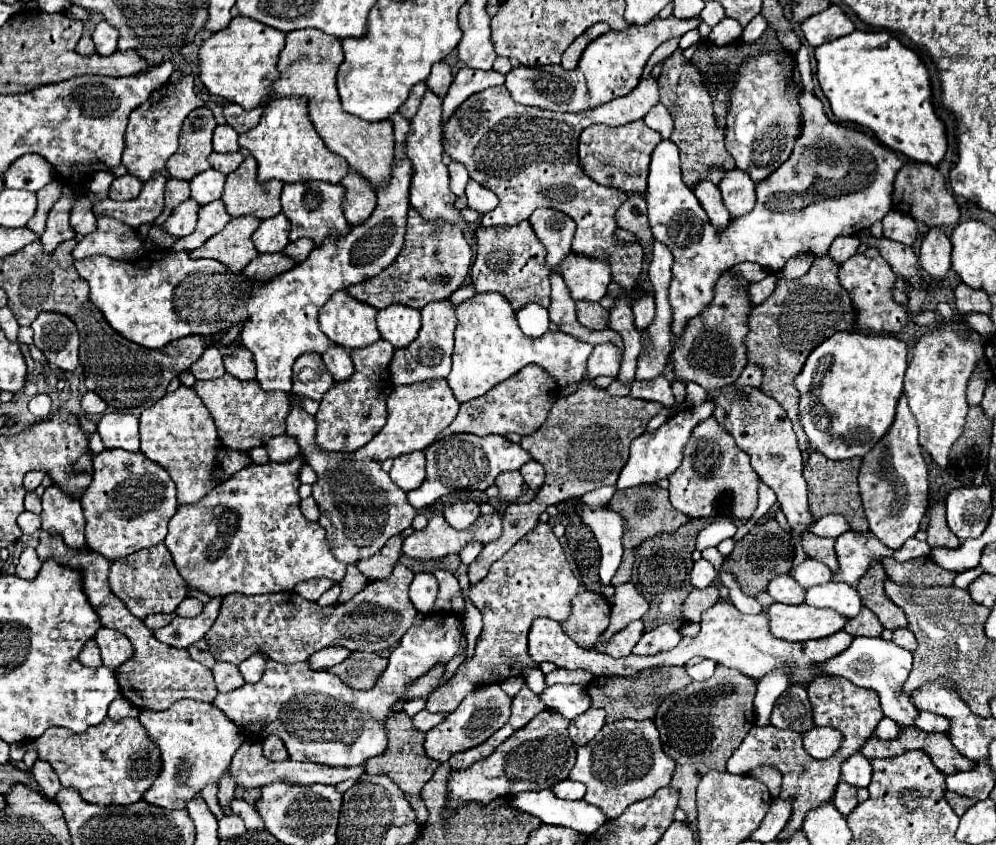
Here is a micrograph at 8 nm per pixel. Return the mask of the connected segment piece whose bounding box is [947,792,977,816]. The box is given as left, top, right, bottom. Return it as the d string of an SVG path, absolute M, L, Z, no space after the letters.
M947 792L947 802L949 802L949 806L955 810L957 816L963 816L965 810L967 810L971 804L975 804L977 800L975 800L975 798L967 798L967 796L959 796L959 794L955 794L955 792Z

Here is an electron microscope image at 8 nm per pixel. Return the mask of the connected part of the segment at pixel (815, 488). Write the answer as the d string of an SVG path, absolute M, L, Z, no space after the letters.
M811 452L803 476L809 486L809 508L815 520L819 520L825 514L841 514L847 518L847 522L853 526L853 532L865 534L869 530L867 518L863 514L863 504L859 496L859 486L857 486L857 474L861 468L861 458L853 460L829 460L823 458L819 452Z

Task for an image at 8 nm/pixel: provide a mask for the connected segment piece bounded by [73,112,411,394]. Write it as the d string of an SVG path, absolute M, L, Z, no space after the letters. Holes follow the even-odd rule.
M395 112L391 118L393 122L393 134L395 134L395 160L391 168L391 178L387 184L377 188L377 208L373 210L371 218L367 222L361 222L359 226L351 226L347 234L331 234L323 246L317 246L309 258L301 264L297 264L293 270L287 270L273 280L259 282L259 280L247 280L241 272L227 270L219 260L193 260L187 252L173 252L173 250L151 250L145 256L141 256L135 262L121 262L113 260L109 256L89 256L83 260L75 260L73 266L77 268L79 276L83 276L89 282L89 300L103 312L105 320L111 324L115 332L119 332L123 338L145 346L145 348L163 348L171 340L179 340L191 334L213 338L215 334L223 336L231 328L245 324L237 334L237 342L253 352L255 364L257 364L257 380L261 382L263 390L281 390L291 392L291 368L295 360L305 352L325 352L327 346L333 346L331 340L319 330L317 314L323 308L323 304L331 298L333 292L345 290L361 280L371 278L373 274L379 274L385 270L401 252L403 246L403 234L405 234L405 218L409 210L409 186L411 186L411 162L405 154L405 136L409 132L409 120L405 120L399 112ZM343 260L351 260L357 264L343 268Z

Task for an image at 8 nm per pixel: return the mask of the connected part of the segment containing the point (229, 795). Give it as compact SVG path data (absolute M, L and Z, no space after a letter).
M229 770L227 774L223 774L223 778L219 778L219 790L217 790L217 798L221 806L229 806L229 802L233 800L233 792L235 792L235 780L231 778Z

